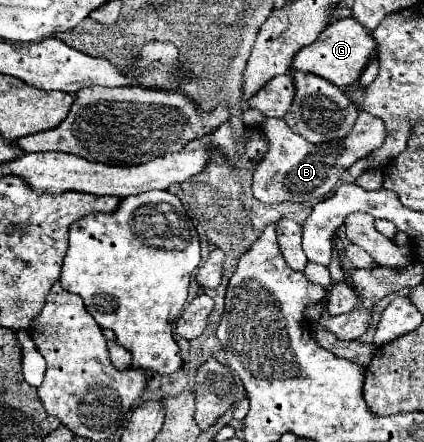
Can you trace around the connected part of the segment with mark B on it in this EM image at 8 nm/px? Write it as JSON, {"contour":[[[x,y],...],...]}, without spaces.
{"contour":[[[359,112],[359,118],[351,130],[351,134],[343,140],[311,144],[305,142],[299,134],[291,132],[291,128],[277,118],[267,118],[261,124],[265,136],[269,138],[269,154],[261,164],[255,166],[253,172],[253,196],[265,204],[277,202],[315,202],[325,198],[339,182],[341,174],[355,164],[359,158],[369,156],[373,150],[381,148],[387,138],[385,122],[369,112]]]}

